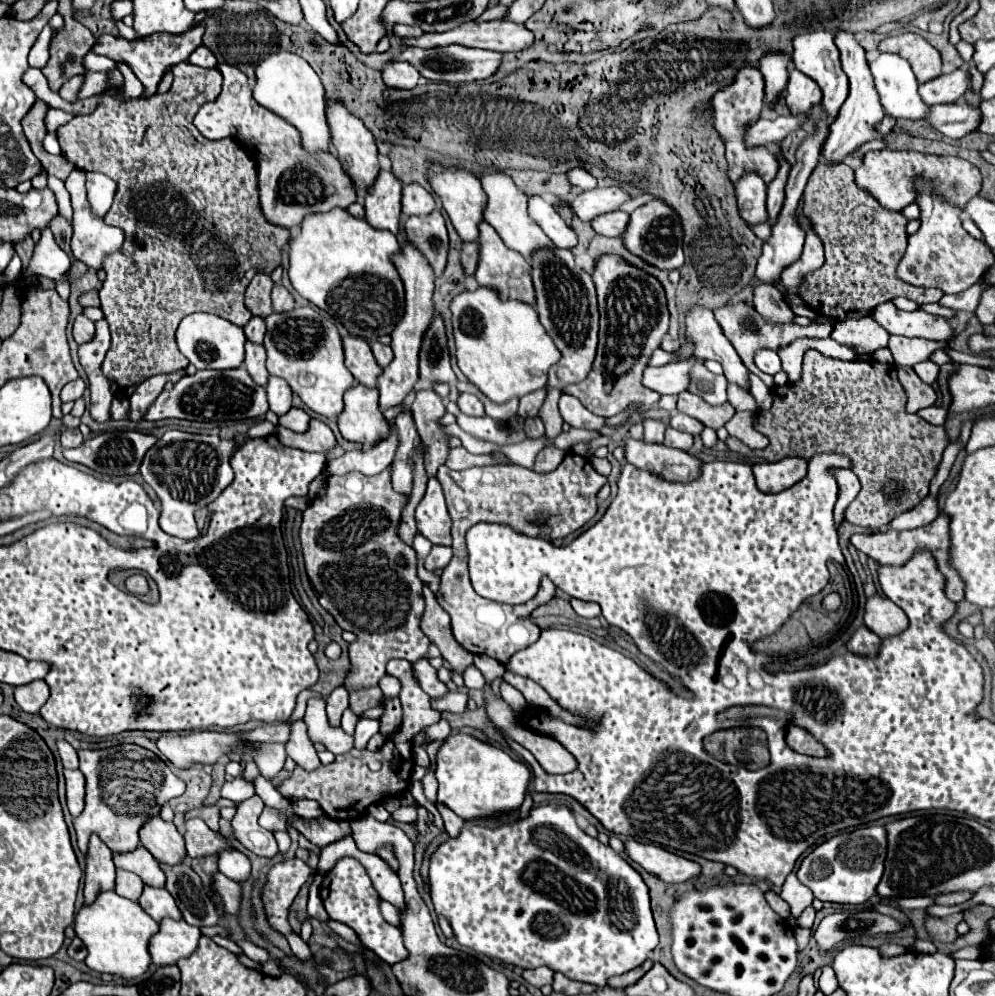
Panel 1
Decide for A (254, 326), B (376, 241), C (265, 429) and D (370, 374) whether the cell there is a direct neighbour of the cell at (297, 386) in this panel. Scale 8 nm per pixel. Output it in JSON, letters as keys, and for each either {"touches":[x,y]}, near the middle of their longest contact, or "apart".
{"A":{"touches":[264,330]},"B":{"touches":[329,316]},"C":"apart","D":{"touches":[344,361]}}

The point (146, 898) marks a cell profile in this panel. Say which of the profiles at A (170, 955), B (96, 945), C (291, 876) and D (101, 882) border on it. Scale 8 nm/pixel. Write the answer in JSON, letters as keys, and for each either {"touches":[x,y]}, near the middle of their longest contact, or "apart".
{"A":{"touches":[171,918]},"B":{"touches":[147,912]},"C":"apart","D":"apart"}

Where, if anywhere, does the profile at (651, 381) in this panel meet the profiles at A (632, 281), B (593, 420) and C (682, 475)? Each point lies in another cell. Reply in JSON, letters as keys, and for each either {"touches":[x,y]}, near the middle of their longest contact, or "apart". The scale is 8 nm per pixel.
{"A":{"touches":[647,387]},"B":"apart","C":"apart"}

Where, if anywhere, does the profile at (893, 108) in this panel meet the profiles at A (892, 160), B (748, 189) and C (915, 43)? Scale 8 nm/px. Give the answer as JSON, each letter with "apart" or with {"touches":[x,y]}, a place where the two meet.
{"A":"apart","B":"apart","C":{"touches":[904,61]}}

